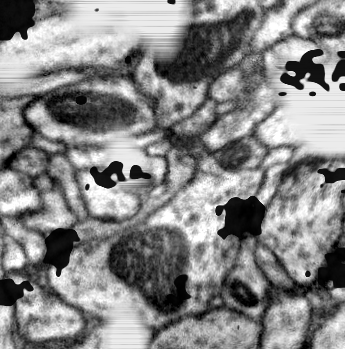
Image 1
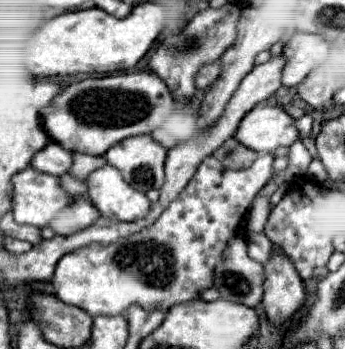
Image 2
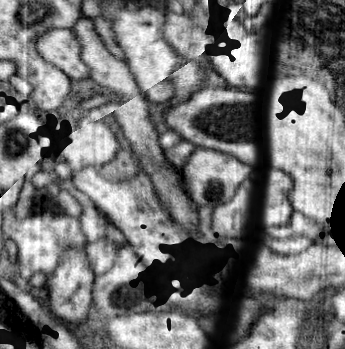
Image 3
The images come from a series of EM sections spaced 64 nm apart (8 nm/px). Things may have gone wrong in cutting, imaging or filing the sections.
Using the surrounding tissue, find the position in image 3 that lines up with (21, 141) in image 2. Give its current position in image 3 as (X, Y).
(289, 144)

